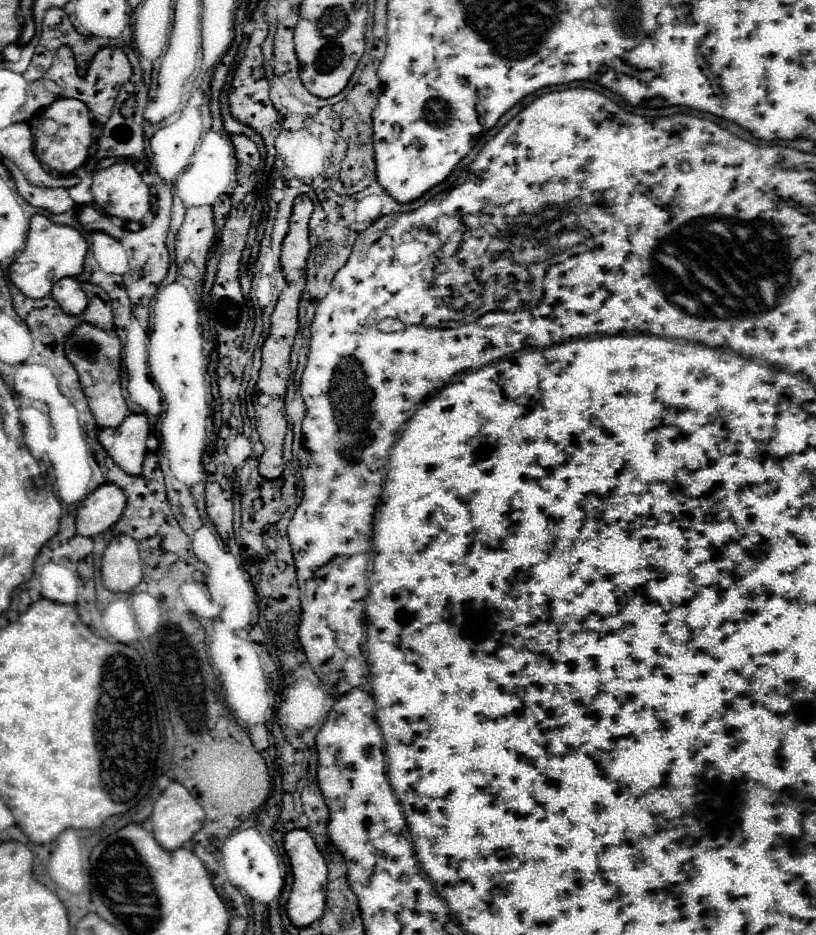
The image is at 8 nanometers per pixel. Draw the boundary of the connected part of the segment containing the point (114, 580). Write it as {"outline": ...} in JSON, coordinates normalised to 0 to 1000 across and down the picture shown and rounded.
{"outline":[[[161,573],[136,575],[124,597],[124,618],[129,629],[138,633],[161,633],[173,622],[170,586]]]}

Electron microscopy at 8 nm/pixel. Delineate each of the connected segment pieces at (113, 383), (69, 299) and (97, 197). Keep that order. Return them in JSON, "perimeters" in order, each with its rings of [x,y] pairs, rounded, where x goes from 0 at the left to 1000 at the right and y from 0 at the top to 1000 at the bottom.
{"perimeters":[[[[99,344],[85,355],[80,364],[82,364],[80,381],[97,400],[97,409],[102,413],[116,451],[124,458],[129,456],[141,458],[143,453],[148,453],[148,449],[153,449],[153,445],[158,445],[158,436],[153,432],[148,417],[148,364],[143,355],[141,353],[131,355],[109,344]]],[[[75,297],[72,302],[67,302],[63,317],[85,336],[99,336],[107,327],[107,317],[92,297]]],[[[141,173],[131,180],[121,180],[114,184],[114,199],[112,207],[119,220],[126,222],[129,229],[143,231],[151,235],[165,235],[173,237],[173,233],[183,227],[183,199],[173,193],[173,186],[158,175],[158,173]]]]}

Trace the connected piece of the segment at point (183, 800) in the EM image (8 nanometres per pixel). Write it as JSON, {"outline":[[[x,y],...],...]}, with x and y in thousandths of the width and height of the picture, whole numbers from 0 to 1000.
{"outline":[[[212,834],[190,856],[183,875],[190,898],[202,909],[217,909],[246,886],[251,868],[232,845]]]}

